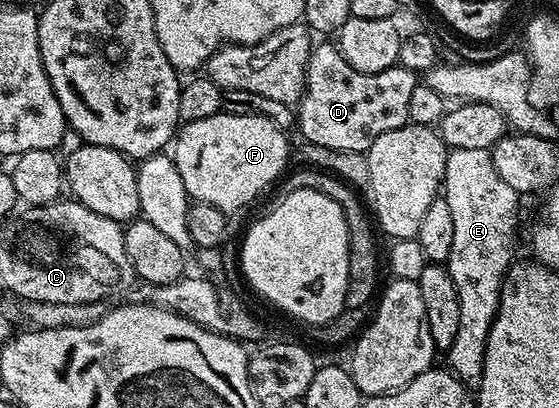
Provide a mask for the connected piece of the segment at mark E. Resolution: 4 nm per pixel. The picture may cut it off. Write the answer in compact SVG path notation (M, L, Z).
M456 148L449 150L445 163L445 179L443 181L442 196L451 210L454 221L454 238L449 259L446 262L452 283L456 286L456 295L459 296L459 330L456 331L455 342L446 350L447 366L468 387L476 387L483 375L484 351L487 350L488 331L498 313L499 295L502 291L502 282L505 281L506 271L513 262L512 235L518 221L518 201L520 195L514 188L496 172L492 165L489 150L465 150Z

